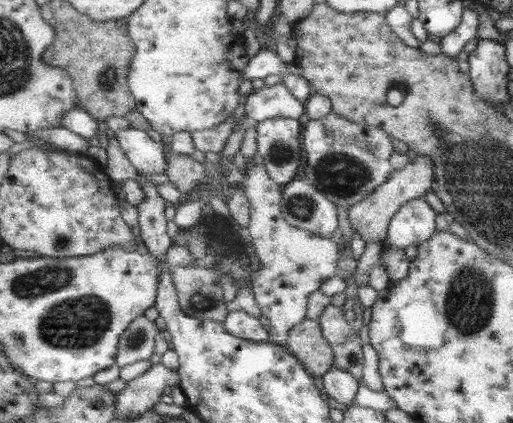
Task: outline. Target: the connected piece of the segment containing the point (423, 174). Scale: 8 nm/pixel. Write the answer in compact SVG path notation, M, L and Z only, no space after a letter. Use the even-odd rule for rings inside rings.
M421 154L410 155L410 161L404 165L402 169L392 169L388 178L376 186L376 188L356 204L346 208L351 230L360 236L360 240L364 244L372 244L373 242L383 242L387 235L386 229L388 221L392 215L410 199L422 199L426 194L426 190L432 184L433 170L429 156Z

